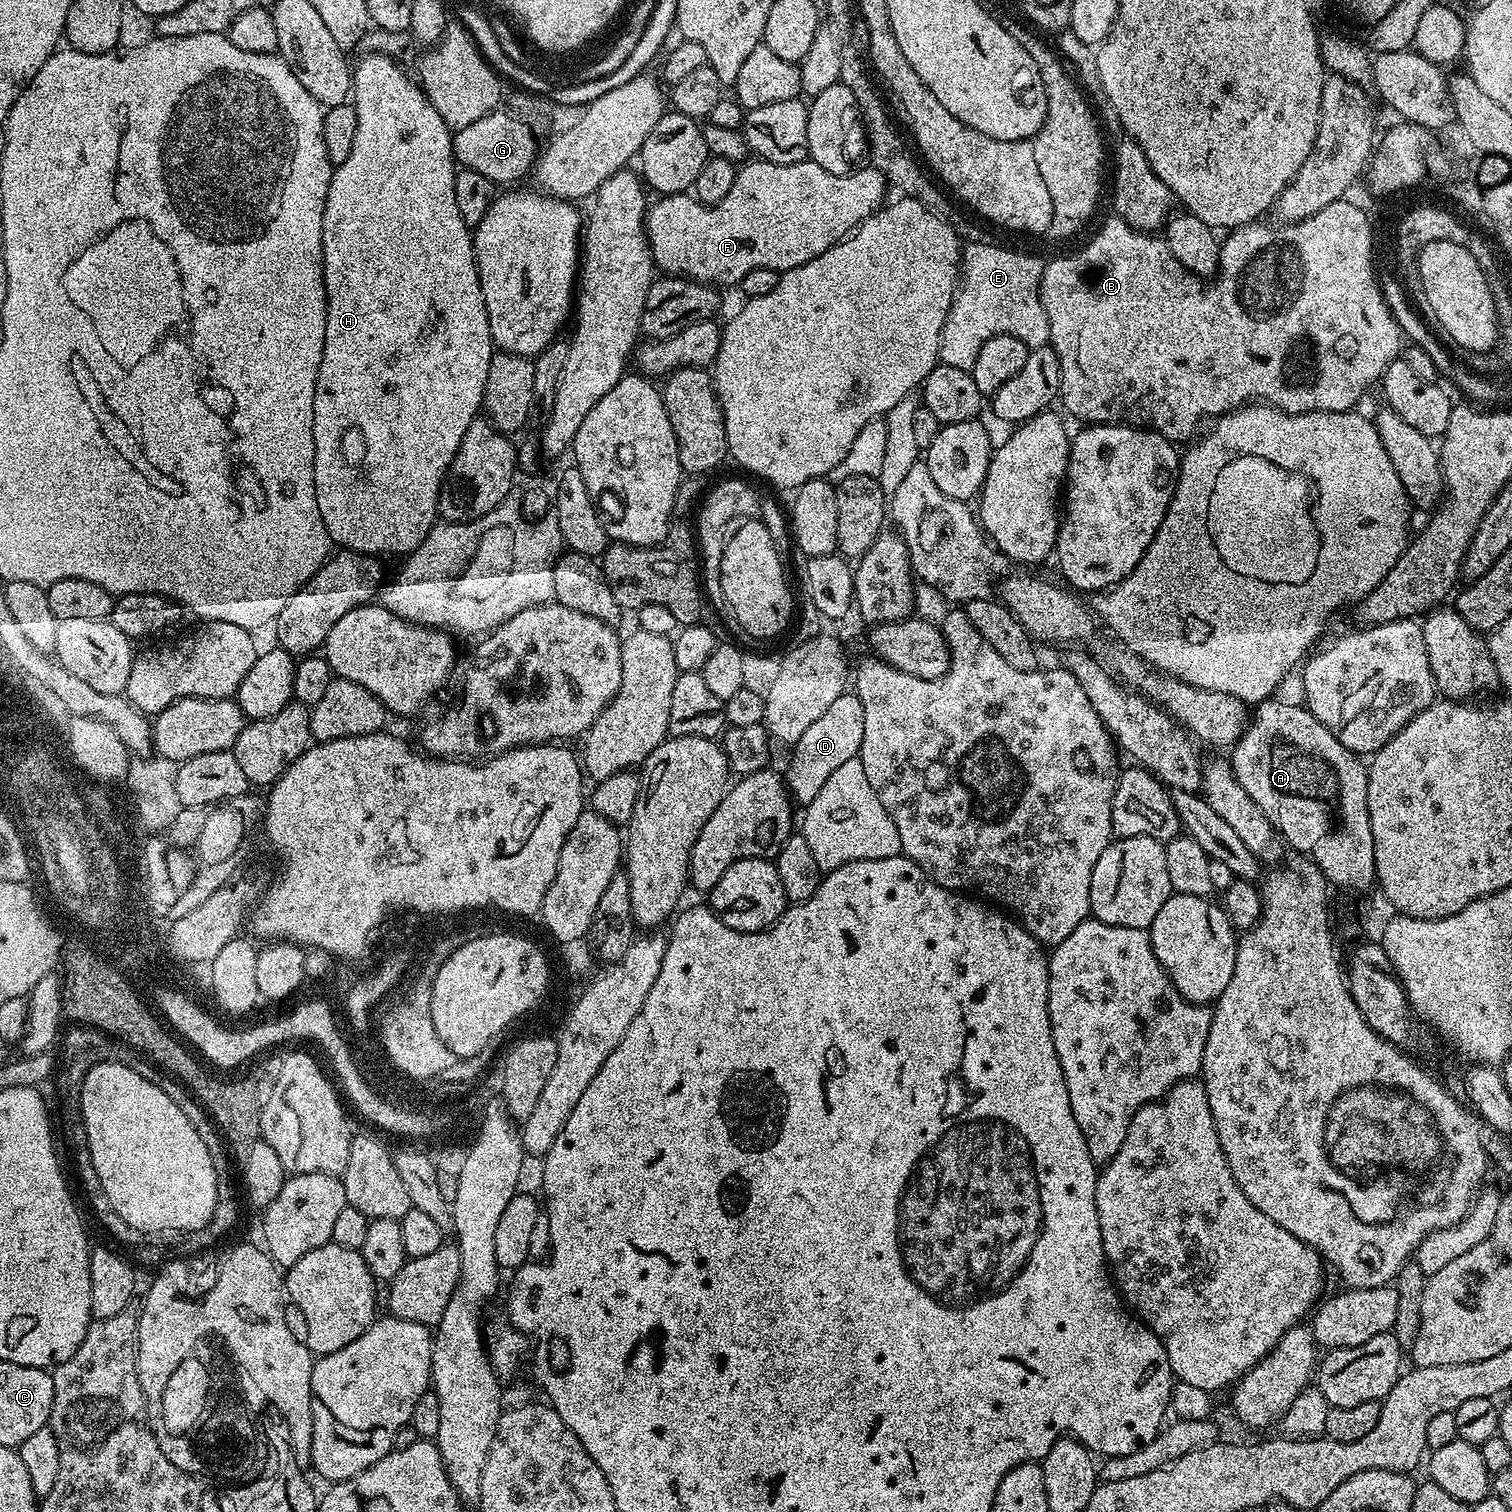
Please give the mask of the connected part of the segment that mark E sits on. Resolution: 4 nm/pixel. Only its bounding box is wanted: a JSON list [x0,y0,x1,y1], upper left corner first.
[939,241,1049,371]

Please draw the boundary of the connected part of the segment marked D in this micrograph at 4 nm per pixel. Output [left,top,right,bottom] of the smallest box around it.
[784,692,864,805]

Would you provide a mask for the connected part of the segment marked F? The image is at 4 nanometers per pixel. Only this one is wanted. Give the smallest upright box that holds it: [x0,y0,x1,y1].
[646,158,886,286]

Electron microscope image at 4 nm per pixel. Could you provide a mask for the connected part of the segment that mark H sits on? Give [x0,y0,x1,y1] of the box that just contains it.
[312,55,494,558]

